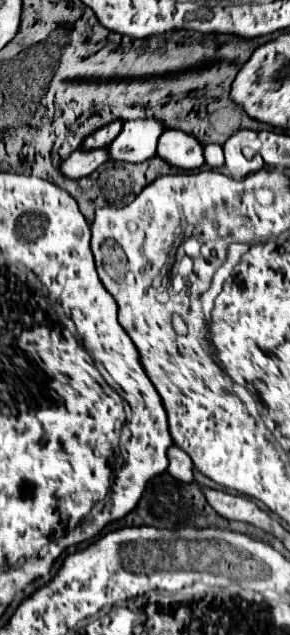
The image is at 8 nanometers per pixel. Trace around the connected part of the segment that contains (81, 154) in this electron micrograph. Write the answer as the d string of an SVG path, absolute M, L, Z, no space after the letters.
M80 148L72 152L68 160L62 162L62 174L68 178L84 178L108 160L110 160L108 148L94 148L94 150Z

